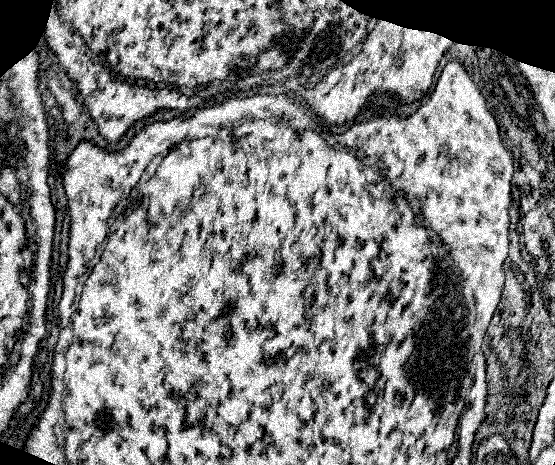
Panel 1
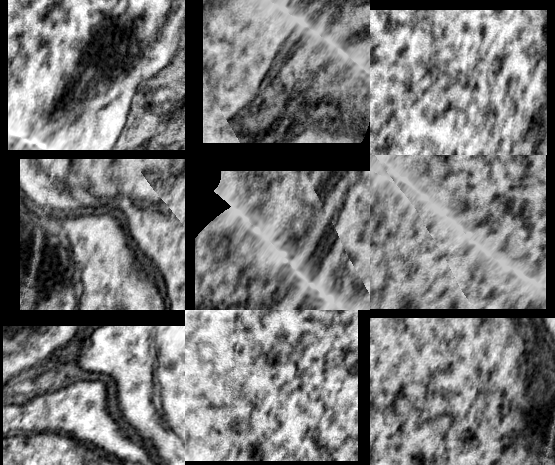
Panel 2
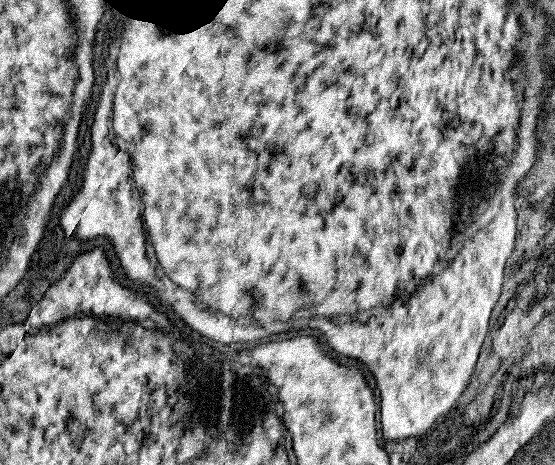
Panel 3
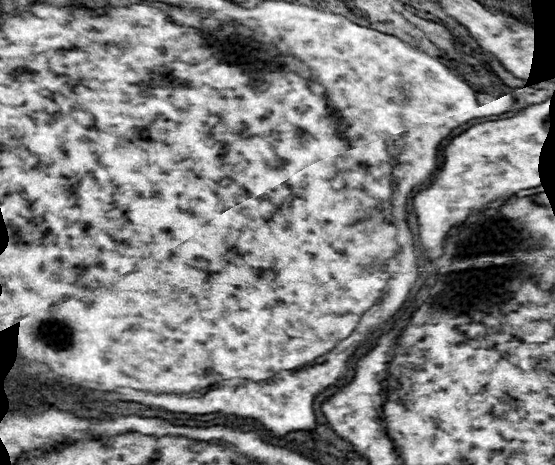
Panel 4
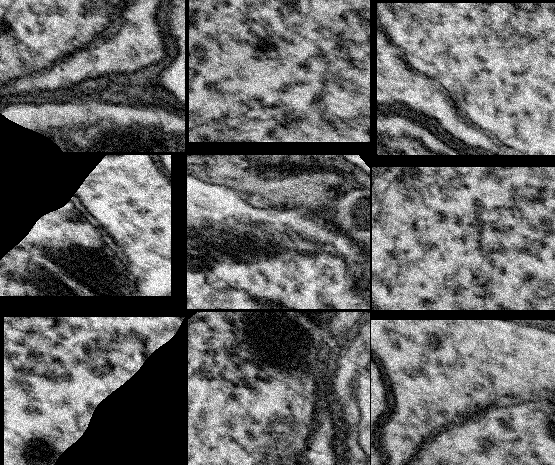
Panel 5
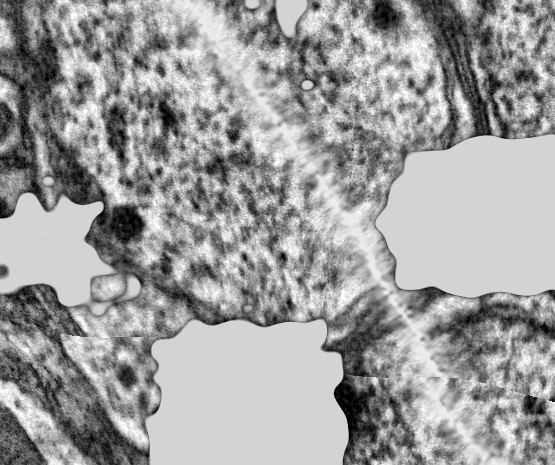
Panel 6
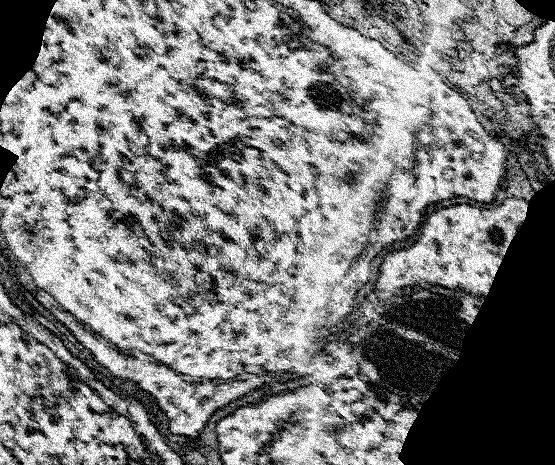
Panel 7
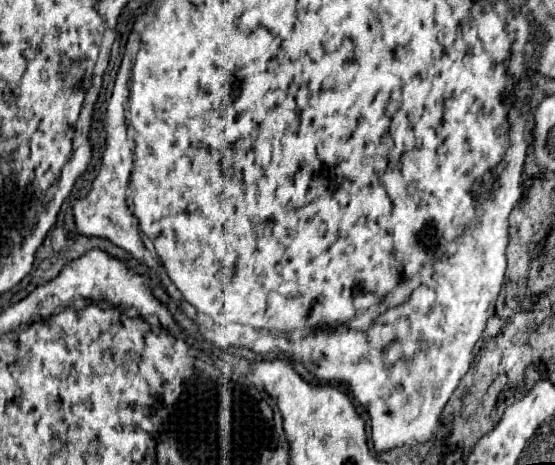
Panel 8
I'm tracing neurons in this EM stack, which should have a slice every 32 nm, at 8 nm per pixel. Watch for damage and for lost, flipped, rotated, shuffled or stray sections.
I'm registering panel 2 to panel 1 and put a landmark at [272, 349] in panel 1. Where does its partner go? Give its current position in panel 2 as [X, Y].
[310, 442]

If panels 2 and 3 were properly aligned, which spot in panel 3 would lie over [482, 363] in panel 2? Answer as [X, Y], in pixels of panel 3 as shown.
[138, 372]

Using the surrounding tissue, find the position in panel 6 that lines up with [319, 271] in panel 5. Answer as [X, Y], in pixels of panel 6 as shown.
[62, 117]

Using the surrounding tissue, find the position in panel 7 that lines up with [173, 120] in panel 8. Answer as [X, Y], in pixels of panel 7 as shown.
[147, 307]

